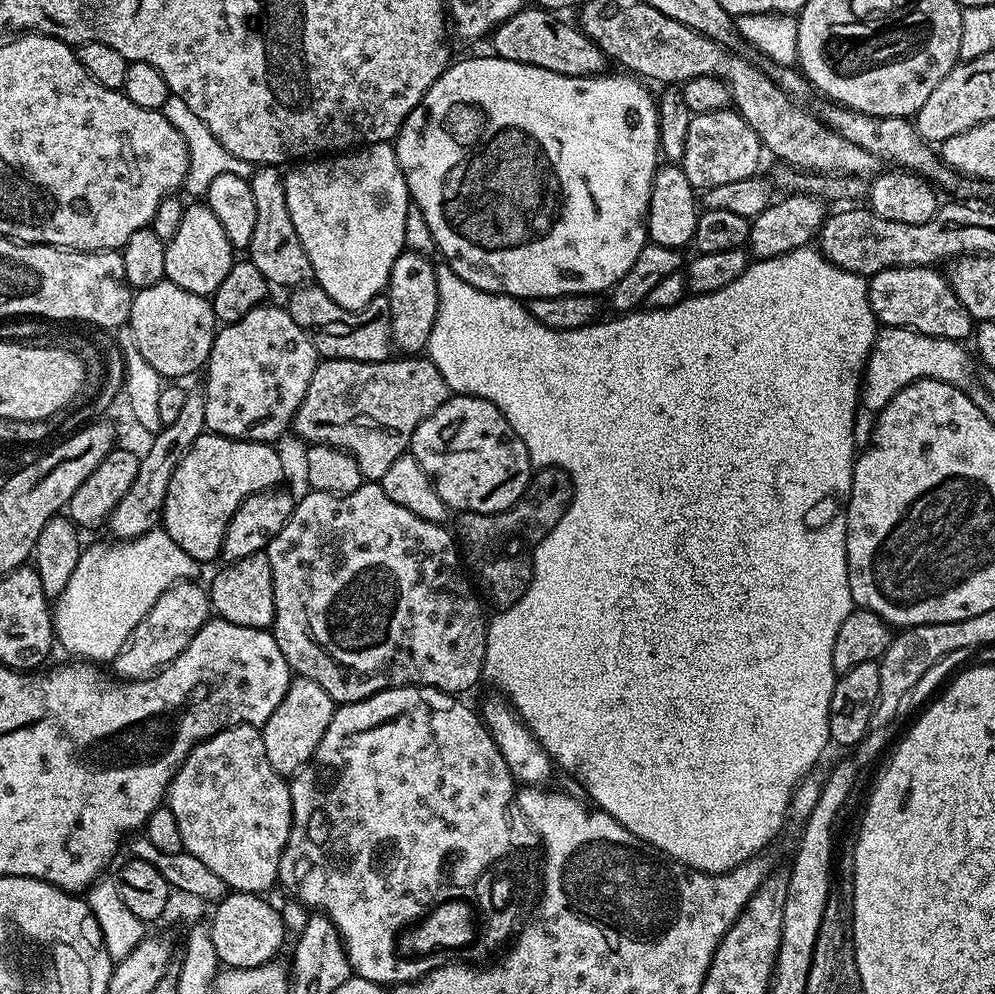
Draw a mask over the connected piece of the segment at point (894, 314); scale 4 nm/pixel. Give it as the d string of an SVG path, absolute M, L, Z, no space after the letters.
M902 266L887 268L878 274L867 277L868 297L877 321L890 328L912 328L934 338L946 338L964 342L973 335L972 315L958 302L958 294L948 285L947 275L943 271L929 266Z

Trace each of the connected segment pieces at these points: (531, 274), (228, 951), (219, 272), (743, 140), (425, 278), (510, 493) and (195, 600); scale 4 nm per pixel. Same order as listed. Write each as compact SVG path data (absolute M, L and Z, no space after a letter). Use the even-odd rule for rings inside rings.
M487 54L487 55L488 55L488 56L472 56L472 57L470 57L470 58L469 58L469 60L460 60L460 61L458 61L458 62L457 62L457 64L456 64L456 61L455 61L455 62L452 62L452 63L449 63L449 65L448 65L448 67L447 67L447 68L445 68L445 70L444 70L444 72L443 72L443 73L442 73L442 74L441 74L441 75L440 75L440 77L438 77L438 78L437 78L437 79L436 79L436 81L435 81L435 82L434 82L434 86L430 86L430 90L426 90L426 91L425 91L425 92L424 92L424 97L423 97L423 98L422 98L422 102L418 102L418 106L414 106L414 110L413 110L413 111L412 111L412 113L410 113L410 115L409 115L409 116L408 116L408 117L407 117L407 118L406 118L406 122L405 122L405 123L404 123L404 124L403 124L403 126L402 126L402 127L401 127L401 128L400 128L400 132L399 132L399 134L397 134L397 136L396 136L396 138L395 138L395 141L394 141L394 147L395 147L395 150L396 150L396 157L397 157L397 158L398 158L398 162L399 162L399 163L400 163L400 169L402 169L402 171L403 171L403 172L404 172L404 177L405 177L405 178L406 178L406 182L407 182L407 183L408 183L408 195L409 195L409 197L410 197L410 200L411 200L411 203L414 203L414 204L416 204L416 205L417 205L417 206L418 206L418 209L419 209L419 210L421 210L421 212L422 212L422 215L423 215L423 217L424 217L424 218L426 218L426 223L427 223L427 225L428 225L428 227L429 227L429 228L430 228L430 234L432 234L432 235L433 235L433 240L434 240L434 242L435 242L435 243L436 243L436 247L437 247L437 249L438 249L438 252L439 252L439 255L441 255L441 254L442 254L442 255L444 255L444 256L445 256L445 258L446 258L446 259L448 259L448 260L445 260L445 261L446 261L446 264L447 264L447 267L450 267L450 268L452 268L452 269L453 269L453 270L454 270L454 274L458 274L458 278L462 278L462 279L463 279L463 280L465 280L465 281L466 281L466 282L470 282L470 286L474 286L474 287L475 287L475 288L477 288L477 289L478 289L478 290L486 290L486 291L487 291L487 292L500 292L500 293L502 293L502 295L504 295L504 296L515 296L515 297L517 297L517 298L523 298L523 299L524 299L524 300L525 300L525 301L529 301L529 300L533 300L533 299L534 299L534 298L550 298L550 297L551 297L551 296L561 296L561 295L562 295L562 294L601 294L601 293L600 293L600 292L604 292L604 293L607 293L607 292L608 292L608 291L609 291L609 290L611 290L611 288L612 288L612 287L614 287L614 286L615 286L615 285L616 285L616 283L617 283L617 282L618 282L618 281L619 281L619 280L620 280L620 279L621 279L621 278L622 278L622 274L626 274L626 270L630 270L630 266L634 266L634 262L635 262L635 260L636 260L636 259L638 259L638 254L642 254L642 250L643 250L643 249L644 249L644 246L645 246L645 244L647 244L647 243L649 243L649 239L648 239L648 225L647 225L647 222L648 222L648 207L649 207L649 206L650 206L650 190L651 190L651 189L652 189L652 183L653 183L653 182L654 182L654 178L655 178L655 177L656 177L656 169L657 169L657 167L658 167L658 161L659 161L659 160L660 160L660 159L661 159L661 156L662 156L662 153L661 153L661 150L660 150L660 127L659 127L659 126L658 126L658 118L659 118L659 117L660 117L660 113L659 113L659 111L658 111L658 104L657 104L657 101L656 101L656 100L655 100L655 99L654 99L654 96L651 96L651 94L650 94L650 93L648 93L648 92L647 92L647 90L646 90L646 89L644 89L644 88L643 88L643 86L644 86L644 87L645 87L645 85L644 85L644 84L643 84L643 83L641 83L641 81L640 81L640 80L639 80L639 79L637 79L637 77L636 77L636 76L635 76L635 75L632 75L632 74L620 74L620 75L624 75L624 76L608 76L608 75L609 75L609 74L601 74L601 75L599 75L599 76L563 76L563 75L562 75L562 74L554 74L554 70L540 70L540 68L539 68L539 67L538 67L538 66L527 66L527 68L526 68L526 65L525 65L525 64L523 64L523 63L522 63L522 62L510 62L510 61L509 61L509 60L507 60L507 59L506 59L506 58L502 58L502 57L501 57L501 56L498 56L498 55L495 55L495 54ZM525 68L526 68L526 72L527 72L527 74L528 74L528 75L532 75L532 76L504 76L504 72L524 72L524 71L525 71Z
M232 890L215 905L210 927L214 950L224 968L253 968L277 959L276 951L283 946L286 931L277 905L267 904L264 899L255 892Z
M204 202L189 203L182 214L178 232L166 244L164 274L167 280L182 286L182 290L211 297L218 286L222 286L222 278L230 274L233 262L233 246L226 238L226 230L222 230L222 222L214 218L214 210L210 210Z
M721 110L693 115L690 130L686 134L686 150L682 167L693 188L703 190L714 186L726 186L742 178L757 175L762 145L758 134L747 124L739 111Z
M405 250L394 262L386 289L388 317L392 327L393 345L404 354L420 354L427 349L430 330L434 330L434 318L438 314L437 265L427 255Z
M449 395L448 401L430 418L416 427L412 435L410 455L418 458L422 470L434 482L438 494L442 494L442 502L448 504L449 509L461 512L505 512L507 508L516 504L528 491L528 483L534 475L534 465L530 454L526 450L526 442L506 422L502 410L489 400L477 396Z
M182 580L179 584L170 586L150 606L146 618L138 622L138 626L130 634L130 638L124 643L115 660L111 661L110 668L117 672L115 675L121 681L147 680L157 670L166 667L198 634L203 624L208 623L212 612L212 601L208 598L208 588L205 585L196 584L192 580Z

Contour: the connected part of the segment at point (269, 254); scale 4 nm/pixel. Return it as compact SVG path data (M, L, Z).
M260 166L251 173L248 185L254 190L254 238L250 238L246 252L252 264L262 270L269 285L295 290L307 285L313 275L302 238L298 238L298 230L294 230L290 219L290 206L286 206L284 177L285 173L276 166Z

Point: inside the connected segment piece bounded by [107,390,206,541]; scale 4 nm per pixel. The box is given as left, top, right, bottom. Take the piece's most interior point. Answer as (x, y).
(142, 508)

